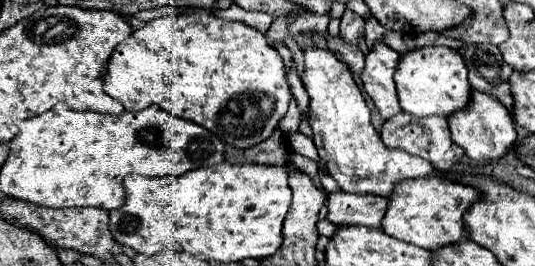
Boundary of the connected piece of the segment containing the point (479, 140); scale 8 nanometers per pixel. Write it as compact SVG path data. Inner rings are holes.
M475 91L475 103L467 107L467 111L459 111L455 119L449 119L449 129L451 129L451 139L465 149L469 159L479 163L481 161L493 163L503 159L517 141L517 129L513 119L509 117L509 111L495 97L479 91Z

